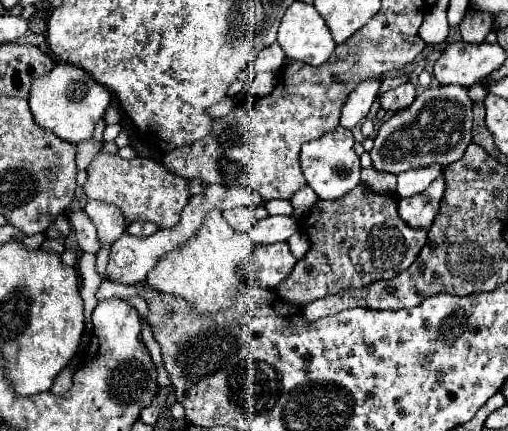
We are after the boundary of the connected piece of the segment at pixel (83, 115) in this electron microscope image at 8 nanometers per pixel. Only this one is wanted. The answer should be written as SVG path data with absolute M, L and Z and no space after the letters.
M57 62L49 74L35 78L29 94L29 106L35 122L71 144L89 140L93 136L95 124L109 108L109 100L111 96L105 86L95 82L83 68L65 62Z

